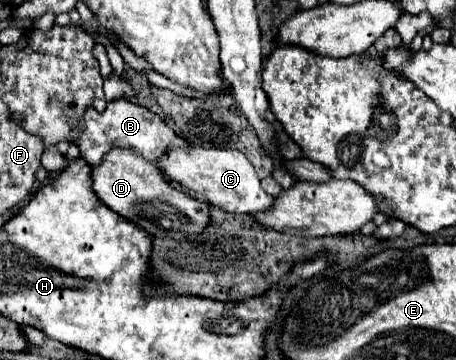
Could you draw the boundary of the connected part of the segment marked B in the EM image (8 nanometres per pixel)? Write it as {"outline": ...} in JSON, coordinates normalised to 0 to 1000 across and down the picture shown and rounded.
{"outline":[[[276,275],[241,281],[228,314],[215,314],[206,297],[197,297],[184,314],[184,342],[189,353],[162,397],[175,408],[175,436],[184,436],[202,464],[219,458],[228,431],[246,408],[272,408],[298,419],[338,458],[346,458],[346,442],[355,442],[355,431],[364,431],[364,419],[377,408],[421,408],[404,381],[390,381],[342,314]]]}

